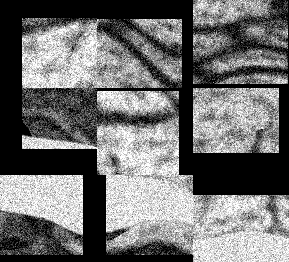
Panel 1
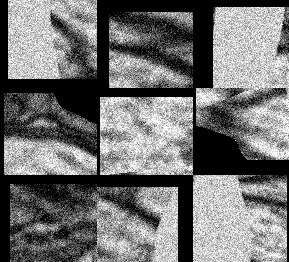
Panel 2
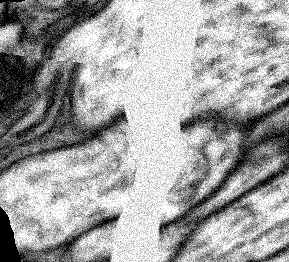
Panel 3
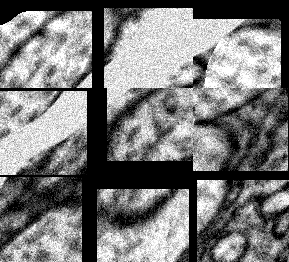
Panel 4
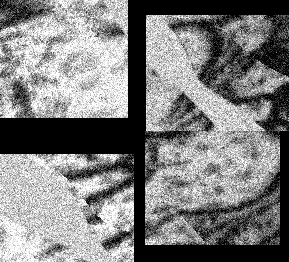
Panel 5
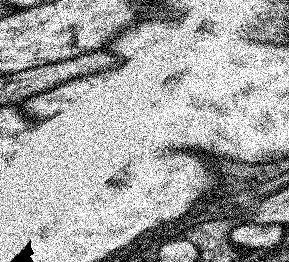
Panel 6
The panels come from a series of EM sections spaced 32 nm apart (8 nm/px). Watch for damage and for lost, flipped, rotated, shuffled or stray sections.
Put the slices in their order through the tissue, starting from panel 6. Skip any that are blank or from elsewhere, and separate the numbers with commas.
6, 5, 4, 3, 2, 1

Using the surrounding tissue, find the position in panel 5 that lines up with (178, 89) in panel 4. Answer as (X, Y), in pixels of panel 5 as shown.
(160, 145)

